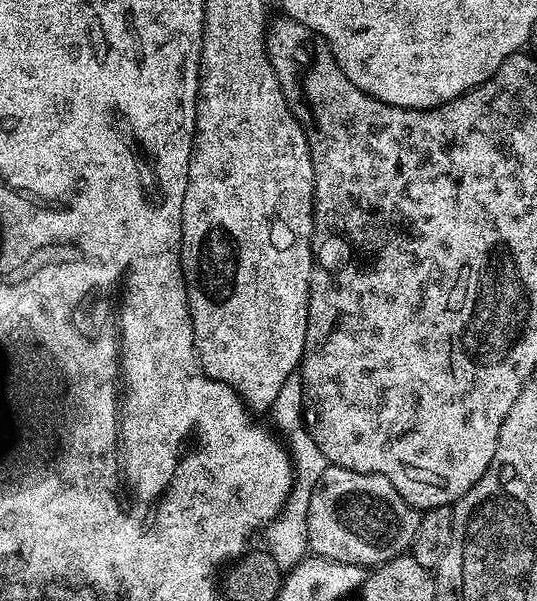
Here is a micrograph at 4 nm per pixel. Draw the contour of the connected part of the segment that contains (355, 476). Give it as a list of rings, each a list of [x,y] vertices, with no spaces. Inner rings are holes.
[[[328,465],[325,473],[321,473],[321,481],[317,481],[313,489],[313,497],[309,497],[307,545],[314,554],[320,555],[323,559],[374,569],[379,564],[388,563],[390,559],[406,555],[412,550],[420,518],[420,512],[410,507],[405,497],[401,497],[401,493],[397,493],[397,489],[393,489],[393,485],[385,477]]]

